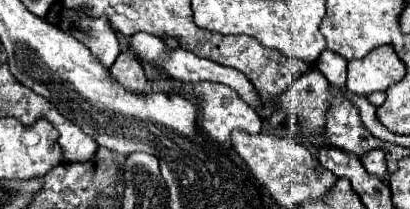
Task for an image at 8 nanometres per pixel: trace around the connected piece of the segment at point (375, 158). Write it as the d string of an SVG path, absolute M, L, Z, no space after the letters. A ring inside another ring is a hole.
M374 149L372 153L366 153L360 161L362 161L364 169L372 175L384 175L386 173L386 161L384 161L384 153L380 153L380 149Z

